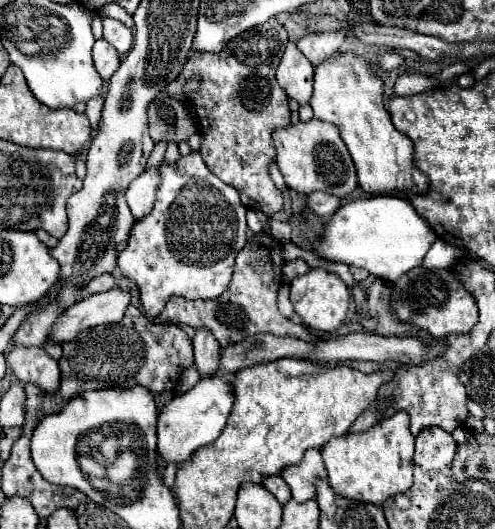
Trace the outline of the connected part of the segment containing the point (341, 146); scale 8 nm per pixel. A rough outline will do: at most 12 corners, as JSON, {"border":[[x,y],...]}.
{"border":[[335,125],[277,129],[277,165],[289,189],[339,199],[357,189]]}

